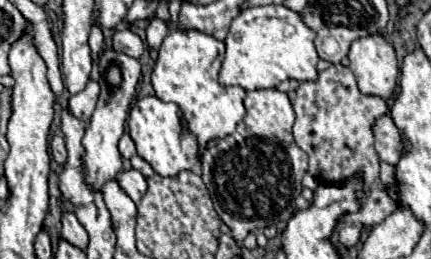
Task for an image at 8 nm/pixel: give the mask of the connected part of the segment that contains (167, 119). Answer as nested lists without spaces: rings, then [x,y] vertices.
[[[157,97],[139,99],[129,113],[129,135],[137,145],[139,157],[143,157],[155,173],[163,177],[173,177],[181,171],[193,171],[199,165],[199,143],[197,137],[183,129],[181,109],[175,103],[165,103]]]

